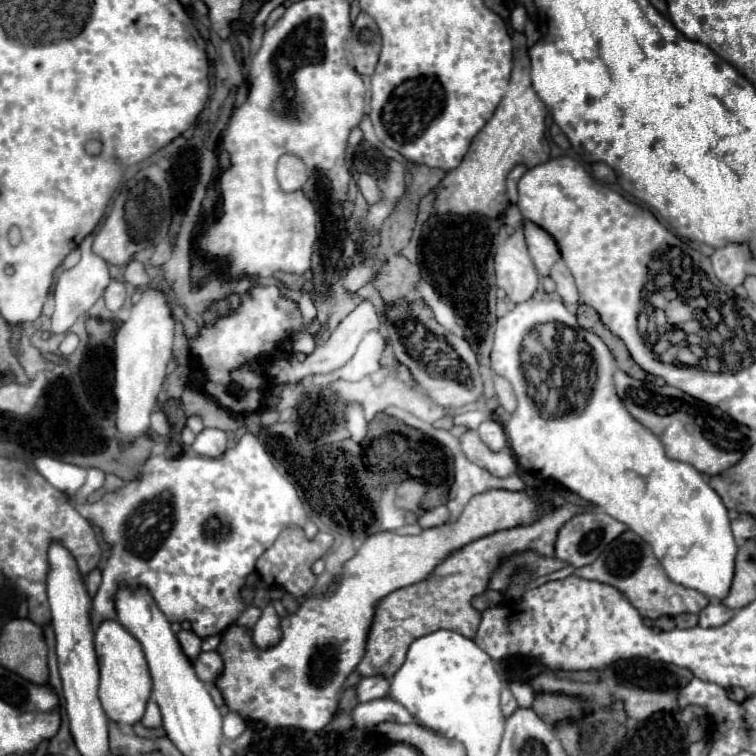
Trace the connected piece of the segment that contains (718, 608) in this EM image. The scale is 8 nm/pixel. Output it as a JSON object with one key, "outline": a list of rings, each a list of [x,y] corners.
{"outline":[[[714,601],[714,603],[710,603],[708,607],[704,607],[700,611],[700,623],[698,625],[700,627],[720,627],[720,625],[728,623],[732,619],[732,615],[734,615],[732,609],[728,609],[722,603]]]}

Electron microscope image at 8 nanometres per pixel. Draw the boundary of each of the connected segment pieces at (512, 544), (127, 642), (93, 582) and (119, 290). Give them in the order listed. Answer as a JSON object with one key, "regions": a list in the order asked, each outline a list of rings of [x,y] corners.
{"regions":[[[[558,505],[552,511],[542,513],[530,525],[518,525],[476,539],[464,545],[462,549],[452,551],[424,581],[402,587],[400,591],[394,591],[392,595],[384,597],[376,607],[376,619],[372,621],[372,631],[368,635],[366,655],[356,669],[362,673],[362,677],[382,675],[390,679],[402,667],[410,643],[416,641],[420,635],[428,635],[438,629],[450,629],[472,639],[480,625],[480,611],[476,611],[470,605],[470,599],[486,589],[486,583],[494,567],[498,565],[500,555],[510,555],[512,551],[522,549],[534,549],[544,557],[552,557],[558,531],[566,521],[570,521],[578,513],[580,511],[576,511],[570,505]]],[[[106,619],[98,625],[96,637],[96,655],[100,663],[100,703],[106,715],[112,721],[134,725],[142,719],[150,691],[152,691],[152,677],[148,669],[148,661],[144,657],[142,645],[136,637],[132,637],[116,619]]],[[[92,569],[92,571],[86,575],[86,587],[88,587],[88,591],[90,591],[92,597],[94,597],[94,593],[98,591],[100,581],[102,581],[102,571],[100,571],[100,569]]],[[[112,281],[104,291],[104,301],[110,311],[118,311],[126,299],[126,285],[122,281]]]]}

